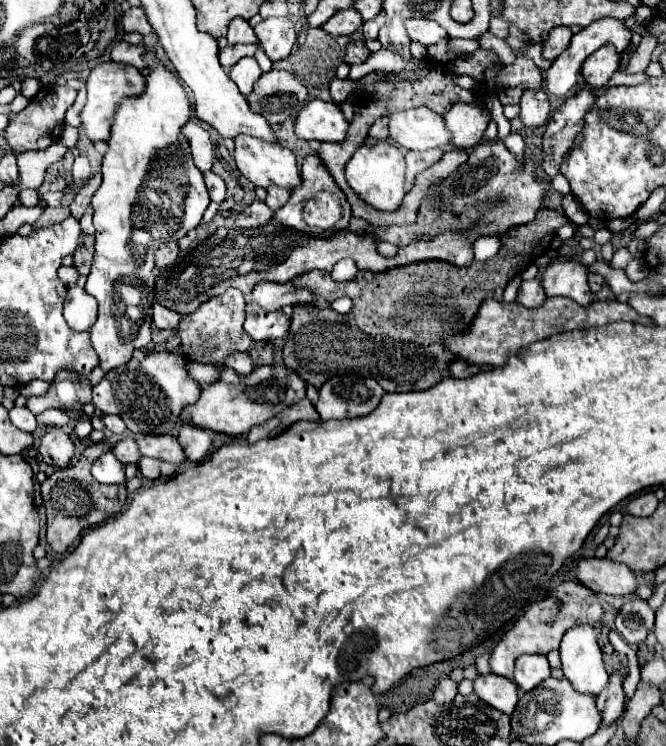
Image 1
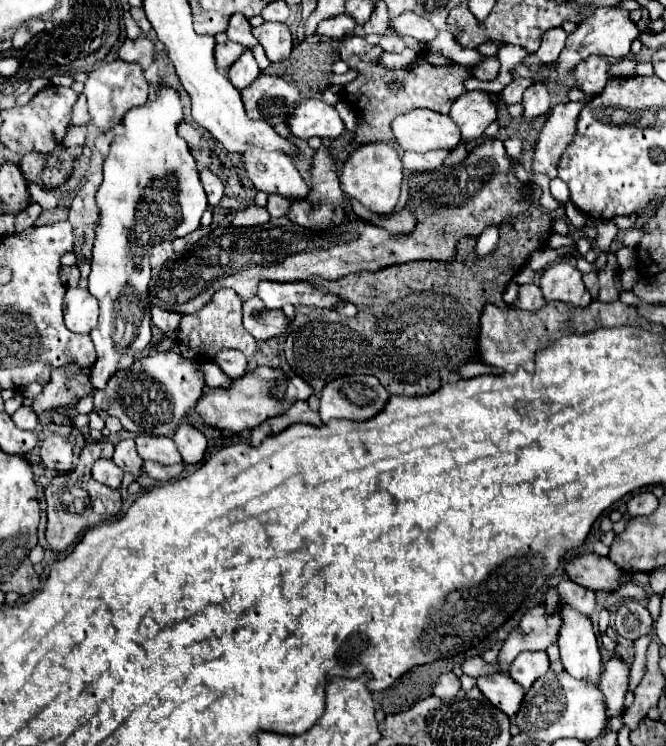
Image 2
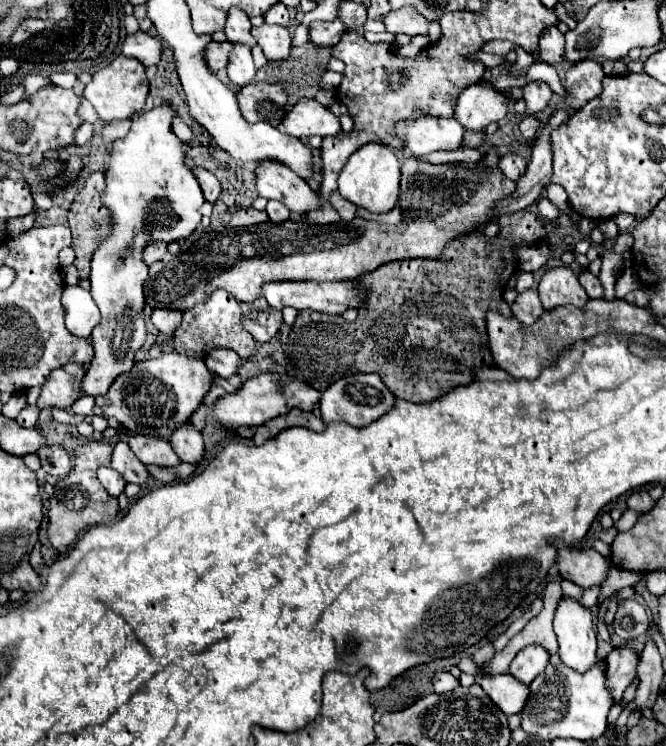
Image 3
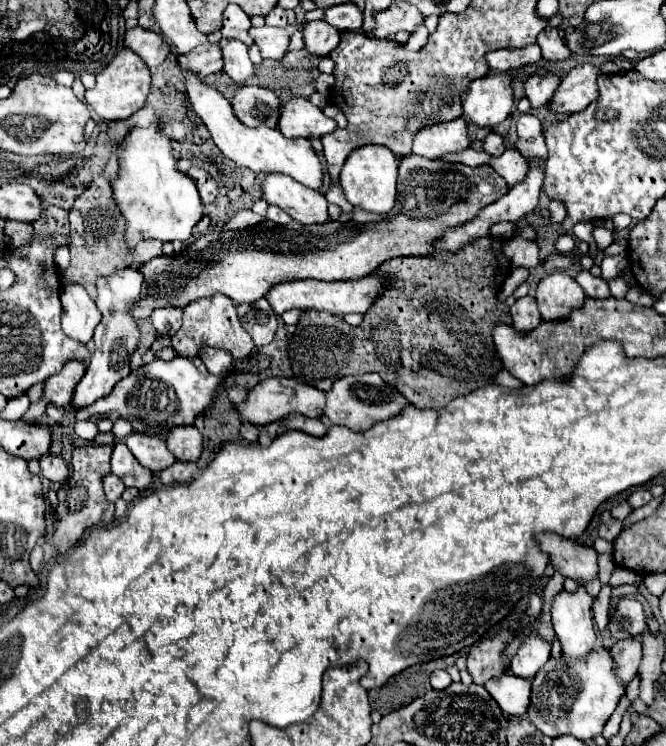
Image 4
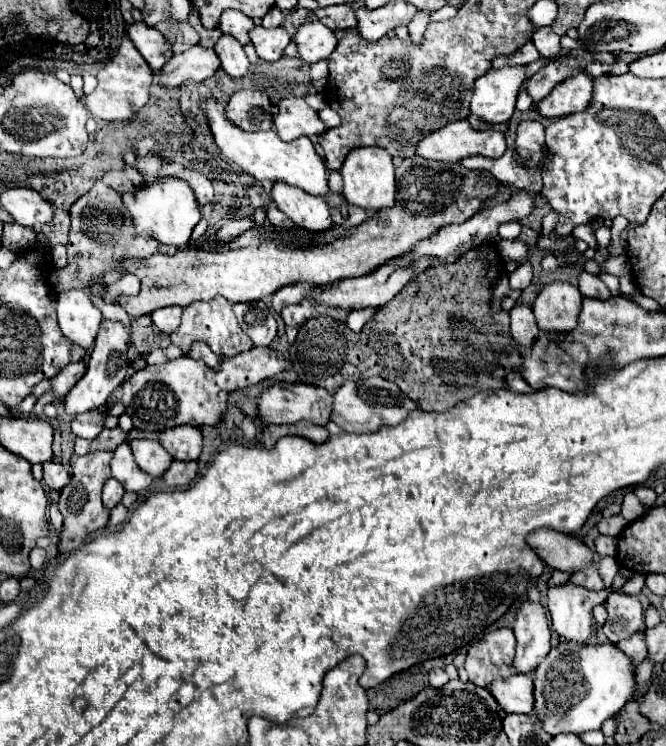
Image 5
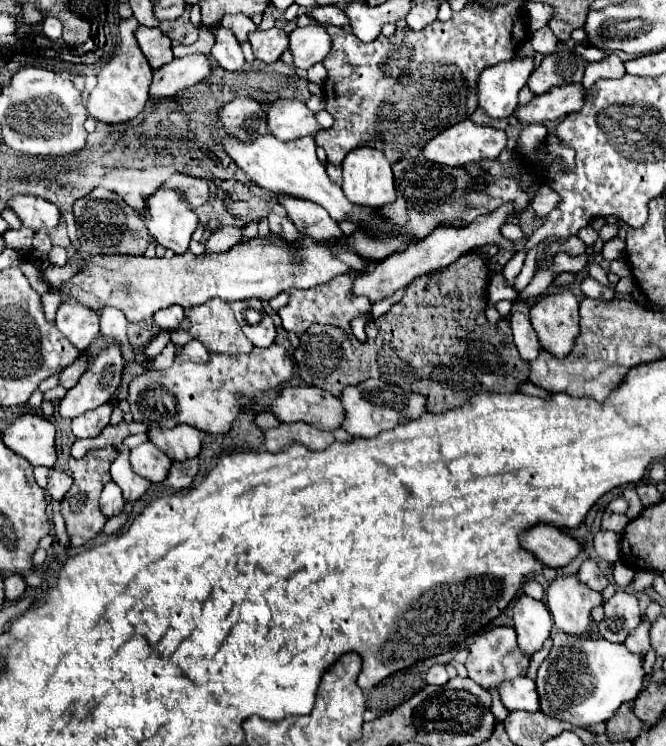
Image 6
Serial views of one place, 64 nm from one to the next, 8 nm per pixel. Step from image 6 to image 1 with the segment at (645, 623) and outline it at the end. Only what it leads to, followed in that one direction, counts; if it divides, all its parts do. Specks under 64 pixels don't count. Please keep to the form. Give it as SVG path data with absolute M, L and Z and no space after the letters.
M612 670L610 678L608 678L608 686L598 694L598 708L602 710L602 726L604 724L612 724L614 720L618 720L624 712L624 690L622 690L622 674L618 670Z

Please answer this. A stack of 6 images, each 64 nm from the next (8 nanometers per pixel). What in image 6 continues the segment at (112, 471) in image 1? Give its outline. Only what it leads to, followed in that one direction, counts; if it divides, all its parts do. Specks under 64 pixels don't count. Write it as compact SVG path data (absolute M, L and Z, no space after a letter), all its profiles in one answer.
M108 482L104 486L104 490L102 490L102 496L100 496L100 510L102 510L102 514L106 518L118 516L122 512L120 510L120 502L124 502L120 488L114 482Z

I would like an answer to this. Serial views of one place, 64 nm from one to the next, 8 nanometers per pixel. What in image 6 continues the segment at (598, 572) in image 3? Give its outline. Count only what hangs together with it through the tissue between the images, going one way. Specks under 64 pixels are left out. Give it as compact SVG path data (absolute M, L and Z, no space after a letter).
M550 524L532 526L532 530L520 534L520 546L556 570L568 566L580 552L580 544L574 538Z

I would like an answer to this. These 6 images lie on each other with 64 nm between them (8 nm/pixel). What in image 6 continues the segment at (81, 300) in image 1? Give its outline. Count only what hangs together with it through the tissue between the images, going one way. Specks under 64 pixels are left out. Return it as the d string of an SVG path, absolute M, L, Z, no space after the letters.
M70 300L58 308L56 326L80 352L88 348L100 332L98 314L80 306L76 300Z

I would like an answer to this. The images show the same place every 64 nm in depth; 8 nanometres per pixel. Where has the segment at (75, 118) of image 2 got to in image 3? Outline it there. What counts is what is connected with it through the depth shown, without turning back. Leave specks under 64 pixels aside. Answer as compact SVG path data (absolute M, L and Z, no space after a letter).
M82 97L82 102L78 108L80 117L87 122L95 123L98 120L98 116L91 104Z

